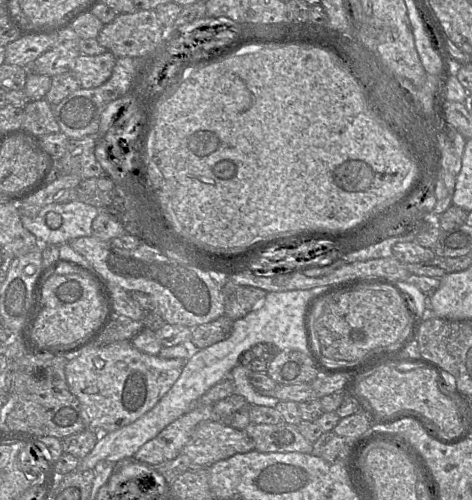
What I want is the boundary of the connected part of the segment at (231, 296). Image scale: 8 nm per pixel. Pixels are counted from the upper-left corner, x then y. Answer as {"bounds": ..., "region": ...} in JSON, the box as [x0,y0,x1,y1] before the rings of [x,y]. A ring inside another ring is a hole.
{"bounds":[221,282,267,320],"region":[[[221,282],[221,293],[225,315],[232,320],[237,320],[250,311],[258,300],[263,300],[267,292],[253,286],[242,286],[232,282]]]}

